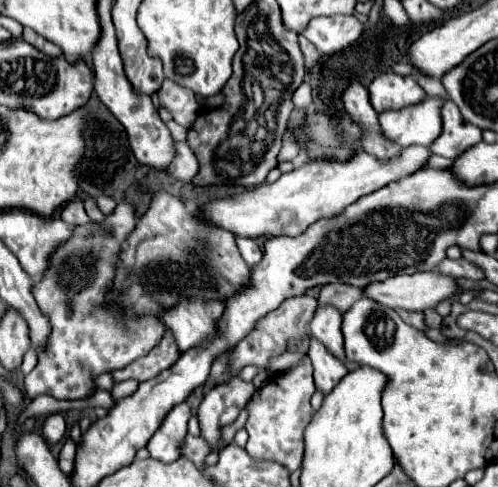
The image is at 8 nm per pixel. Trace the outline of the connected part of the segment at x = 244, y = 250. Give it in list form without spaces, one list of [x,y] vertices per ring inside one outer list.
[[[237,239],[237,247],[243,255],[243,259],[247,261],[247,265],[255,265],[261,259],[261,247],[257,245],[255,239]]]

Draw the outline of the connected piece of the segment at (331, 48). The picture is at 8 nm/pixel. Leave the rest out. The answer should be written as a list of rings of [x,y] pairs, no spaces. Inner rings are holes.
[[[355,15],[315,17],[303,35],[323,53],[333,55],[345,51],[363,33],[363,23]]]

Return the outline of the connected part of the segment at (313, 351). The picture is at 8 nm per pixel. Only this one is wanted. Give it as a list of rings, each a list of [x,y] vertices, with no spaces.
[[[311,339],[311,347],[309,353],[311,363],[313,363],[313,379],[315,379],[315,387],[321,393],[329,393],[345,375],[347,369],[343,367],[343,363],[339,363],[339,359],[335,359],[317,339]]]

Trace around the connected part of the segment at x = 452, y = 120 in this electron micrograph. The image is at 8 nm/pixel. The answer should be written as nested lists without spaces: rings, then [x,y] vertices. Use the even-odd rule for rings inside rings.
[[[445,101],[441,107],[441,117],[443,117],[443,131],[429,147],[431,153],[453,159],[459,153],[463,153],[467,147],[481,141],[481,129],[467,123],[459,115],[459,109],[455,107],[455,103]]]

